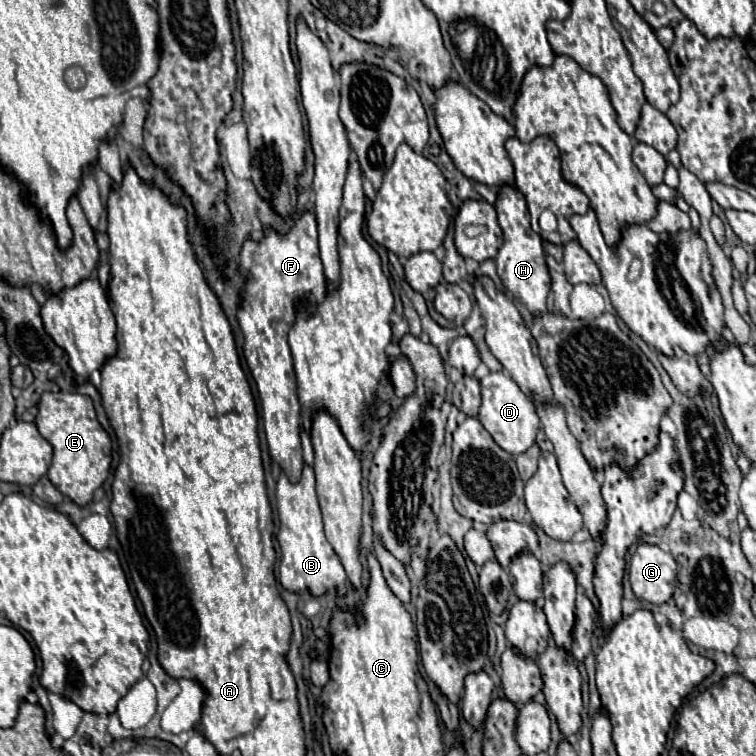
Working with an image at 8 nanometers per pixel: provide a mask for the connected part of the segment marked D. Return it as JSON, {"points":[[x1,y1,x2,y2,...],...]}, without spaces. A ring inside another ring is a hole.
{"points":[[502,371,488,373,486,377,480,379,480,391,482,391,482,407,478,413,478,421,484,425,484,429,492,435,492,439,508,453,518,455,524,453,528,447,532,447,538,427,540,427,540,417,536,413,534,403,530,397,526,397,518,383,508,377]]}

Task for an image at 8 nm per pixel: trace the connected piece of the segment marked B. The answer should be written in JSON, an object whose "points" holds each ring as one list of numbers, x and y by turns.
{"points":[[304,463,302,477,298,483,290,483,288,477,280,473,276,483,276,505,278,505,278,517,280,517,280,529,276,539,282,551,280,583,294,593,308,589,312,595,324,595,328,591,346,595,346,571,340,559,336,559,332,545,324,537,322,515,316,499,314,475,310,465]]}

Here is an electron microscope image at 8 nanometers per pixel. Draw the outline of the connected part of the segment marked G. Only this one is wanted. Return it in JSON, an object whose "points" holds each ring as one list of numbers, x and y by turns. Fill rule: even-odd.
{"points":[[638,545,630,561,630,585,638,599,652,605,666,603,676,585,678,565,674,557,656,545]]}

